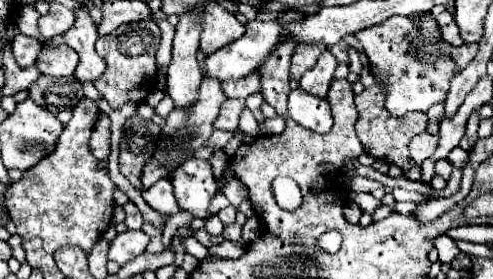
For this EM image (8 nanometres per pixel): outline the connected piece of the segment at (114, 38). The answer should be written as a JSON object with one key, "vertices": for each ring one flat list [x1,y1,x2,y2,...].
{"vertices":[[153,20,129,22,119,26,115,32,101,36,95,44,97,54,105,60,105,72,93,82,99,94,109,102,111,108,121,108,123,104,139,104,145,100,147,90,151,88,153,76,157,72,155,52,161,42,159,26]]}

